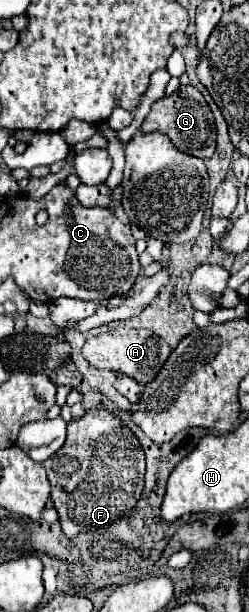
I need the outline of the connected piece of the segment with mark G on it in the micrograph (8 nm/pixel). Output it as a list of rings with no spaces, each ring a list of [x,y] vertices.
[[[183,86],[171,96],[163,96],[151,106],[151,112],[141,124],[141,132],[161,132],[171,138],[173,146],[189,156],[211,158],[215,152],[215,120],[209,110],[209,104],[195,86]]]

